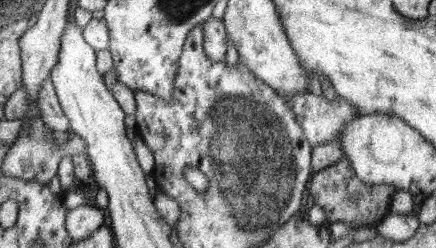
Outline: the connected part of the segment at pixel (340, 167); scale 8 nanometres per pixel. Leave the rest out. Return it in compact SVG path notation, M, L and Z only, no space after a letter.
M345 157L329 167L315 171L307 189L315 198L315 204L319 204L327 213L327 222L341 222L355 228L374 227L380 223L390 213L391 197L397 191L392 185L362 183L355 175L351 162Z

